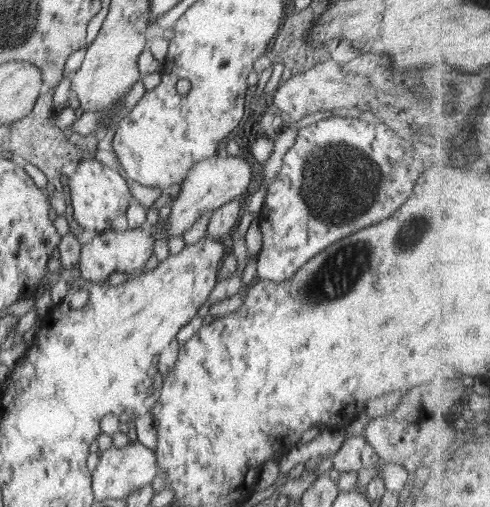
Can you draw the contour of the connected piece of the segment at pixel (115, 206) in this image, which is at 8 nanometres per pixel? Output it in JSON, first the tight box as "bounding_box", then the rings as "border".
{"bounding_box":[68,159,133,233],"border":[[[82,159],[68,183],[72,196],[72,213],[74,214],[72,217],[83,228],[93,229],[98,233],[110,230],[112,223],[126,214],[130,201],[133,199],[122,175],[96,159],[92,161]]]}

